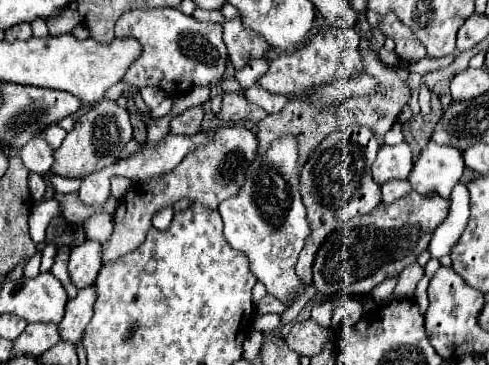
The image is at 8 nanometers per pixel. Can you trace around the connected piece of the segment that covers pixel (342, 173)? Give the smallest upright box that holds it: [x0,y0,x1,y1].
[296,125,382,287]

